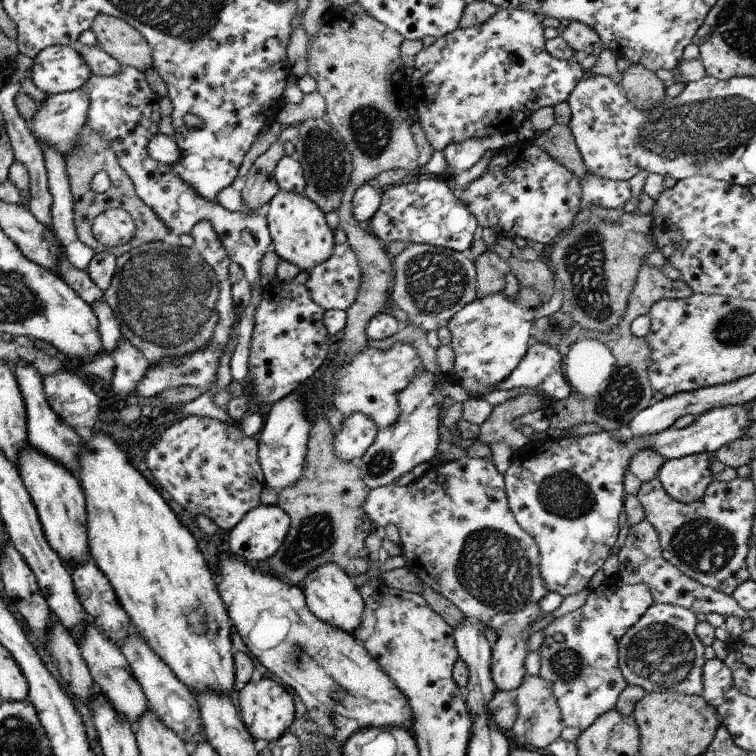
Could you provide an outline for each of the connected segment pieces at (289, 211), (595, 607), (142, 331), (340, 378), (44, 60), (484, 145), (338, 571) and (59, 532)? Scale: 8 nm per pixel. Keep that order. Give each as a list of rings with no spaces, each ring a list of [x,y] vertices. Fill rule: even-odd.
[[[278,191],[276,196],[268,203],[267,225],[272,239],[272,250],[281,258],[295,264],[301,271],[310,272],[316,265],[328,260],[335,249],[335,234],[328,223],[326,223],[325,213],[312,202],[306,194],[289,193]]]
[[[608,577],[590,592],[583,606],[556,618],[552,624],[543,629],[548,635],[538,649],[541,658],[539,675],[551,684],[565,727],[578,727],[581,731],[585,731],[599,716],[615,708],[622,690],[629,685],[619,667],[619,640],[637,623],[637,620],[642,618],[652,604],[654,599],[645,584],[627,585],[618,577]]]
[[[170,232],[162,241],[146,243],[130,249],[117,257],[116,274],[103,298],[114,311],[124,338],[128,339],[149,360],[150,364],[160,363],[162,358],[181,359],[194,351],[209,347],[214,327],[219,321],[215,302],[219,295],[214,269],[204,260],[198,250],[182,248],[180,237]]]
[[[406,343],[395,344],[386,351],[379,351],[368,346],[362,354],[355,355],[352,362],[343,363],[338,368],[338,373],[333,379],[335,382],[333,406],[340,410],[344,417],[364,413],[364,416],[374,421],[378,430],[388,428],[399,417],[398,393],[408,386],[414,375],[426,371],[426,368],[417,350]]]
[[[52,45],[43,48],[33,60],[29,76],[34,86],[47,95],[82,89],[92,76],[75,46]]]
[[[495,134],[481,139],[468,139],[461,143],[449,143],[443,150],[447,162],[447,178],[451,181],[456,174],[476,164],[486,150],[503,150],[514,144],[515,134]]]
[[[326,563],[318,567],[304,580],[302,590],[305,592],[305,601],[309,609],[320,620],[352,634],[361,623],[365,602],[353,579],[338,564]]]
[[[30,444],[21,450],[19,466],[16,468],[36,507],[44,536],[50,548],[61,558],[62,563],[69,569],[70,565],[79,565],[85,560],[91,560],[88,524],[86,524],[88,506],[84,502],[85,491],[76,474],[72,474],[52,457],[47,457],[40,450],[32,448]]]

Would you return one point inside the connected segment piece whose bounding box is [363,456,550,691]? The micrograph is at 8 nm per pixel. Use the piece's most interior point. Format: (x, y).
(458, 535)

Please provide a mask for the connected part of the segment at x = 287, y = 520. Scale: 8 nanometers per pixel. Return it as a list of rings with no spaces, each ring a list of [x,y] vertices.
[[[258,505],[249,513],[246,513],[240,523],[237,524],[228,533],[228,548],[232,555],[252,562],[256,565],[262,565],[271,556],[274,556],[282,546],[283,540],[288,534],[291,525],[291,518],[287,512],[282,510],[280,505]]]

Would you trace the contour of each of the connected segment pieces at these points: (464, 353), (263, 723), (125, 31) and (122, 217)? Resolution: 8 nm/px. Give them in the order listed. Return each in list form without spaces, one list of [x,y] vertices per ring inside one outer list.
[[[520,289],[517,300],[509,300],[503,293],[494,293],[483,299],[473,300],[462,310],[454,313],[454,316],[448,321],[447,328],[452,336],[451,347],[455,352],[453,381],[460,385],[465,391],[474,396],[468,396],[470,399],[480,399],[478,394],[488,394],[490,391],[496,391],[495,386],[506,381],[518,363],[526,356],[529,344],[532,342],[532,331],[534,312],[542,306],[541,297],[533,289]]]
[[[261,678],[258,682],[248,681],[238,692],[246,730],[255,738],[267,740],[270,744],[278,740],[294,720],[294,701],[292,694],[281,684],[270,678]]]
[[[98,15],[90,30],[97,38],[97,44],[120,64],[147,70],[153,66],[152,48],[148,41],[125,20],[112,15]]]
[[[108,209],[94,218],[91,231],[100,244],[112,248],[129,243],[137,234],[137,225],[125,209]]]

